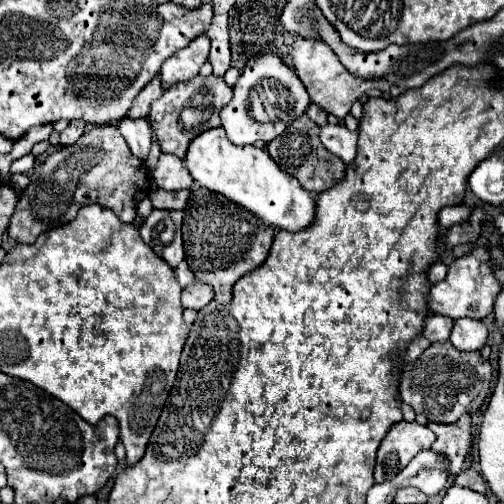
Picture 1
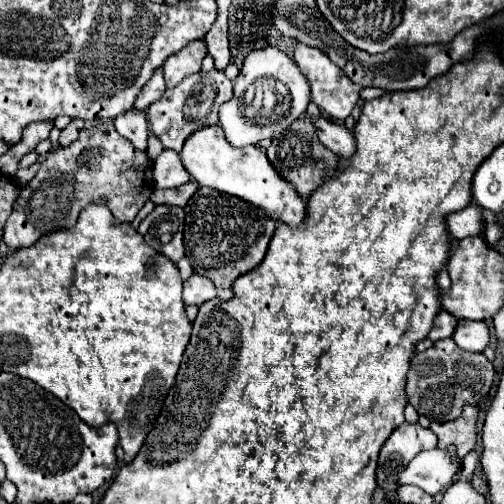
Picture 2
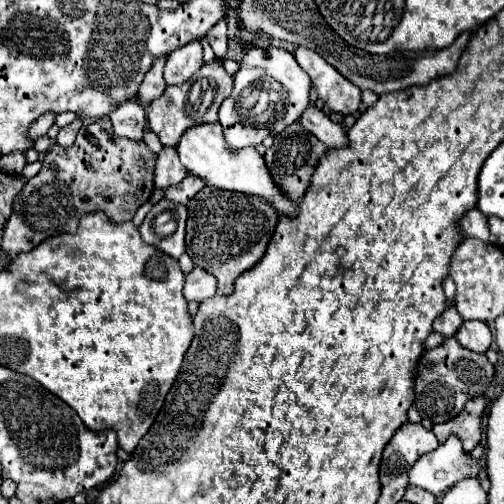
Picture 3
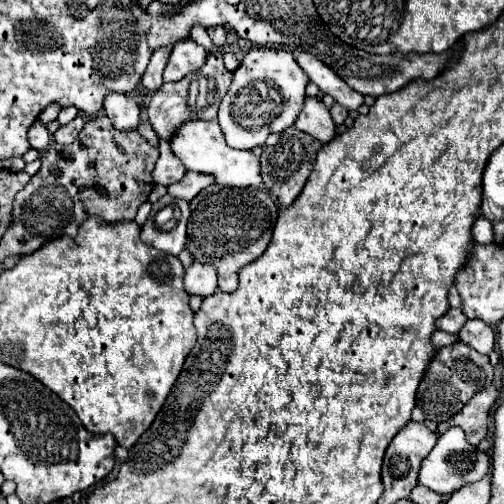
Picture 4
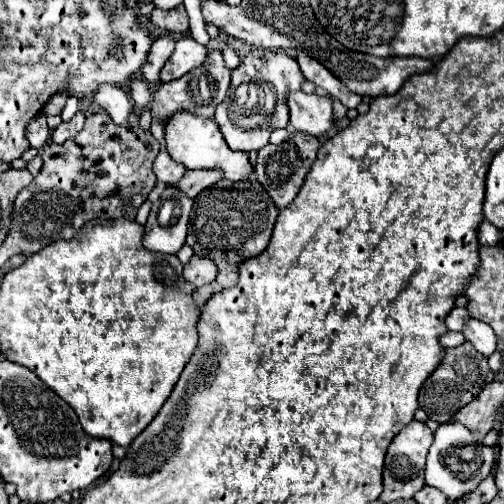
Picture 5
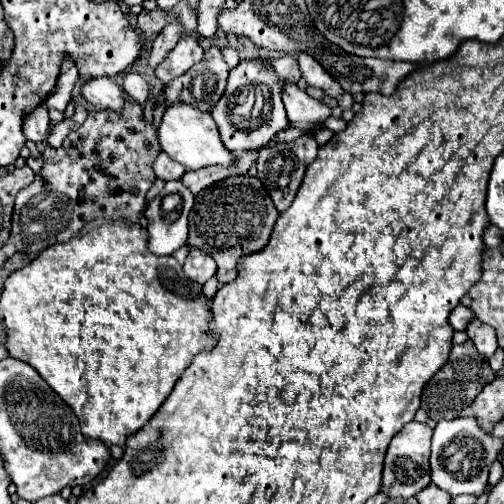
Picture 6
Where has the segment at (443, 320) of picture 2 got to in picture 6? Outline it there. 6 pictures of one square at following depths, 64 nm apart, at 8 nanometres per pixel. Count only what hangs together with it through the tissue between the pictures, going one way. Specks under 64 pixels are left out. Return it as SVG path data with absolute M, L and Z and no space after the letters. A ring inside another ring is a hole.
M456 306L456 308L452 310L452 314L450 314L450 326L452 326L454 330L466 330L466 324L468 324L472 318L474 318L474 316L472 316L470 308L466 308L466 306Z

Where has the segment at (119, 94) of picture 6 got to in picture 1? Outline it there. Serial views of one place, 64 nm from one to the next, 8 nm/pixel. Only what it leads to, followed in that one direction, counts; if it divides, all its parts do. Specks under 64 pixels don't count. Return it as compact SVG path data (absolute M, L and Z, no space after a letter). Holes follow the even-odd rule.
M124 118L124 120L120 120L118 130L124 136L124 140L128 142L132 154L138 160L146 160L150 146L152 146L152 130L150 130L148 120L146 118L138 118L138 120Z

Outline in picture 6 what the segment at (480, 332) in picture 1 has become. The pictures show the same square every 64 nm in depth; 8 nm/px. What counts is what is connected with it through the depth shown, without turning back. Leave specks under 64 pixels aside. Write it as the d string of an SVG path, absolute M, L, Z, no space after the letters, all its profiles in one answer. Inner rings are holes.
M472 320L468 324L468 328L466 328L466 334L474 342L474 346L478 348L478 352L484 354L486 358L490 358L496 352L496 348L498 348L496 332L488 324L484 324L480 320Z

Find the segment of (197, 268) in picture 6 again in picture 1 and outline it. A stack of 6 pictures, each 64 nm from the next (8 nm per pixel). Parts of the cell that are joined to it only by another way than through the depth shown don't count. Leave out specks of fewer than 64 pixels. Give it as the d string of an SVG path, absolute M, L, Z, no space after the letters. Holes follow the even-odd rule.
M194 282L188 288L182 290L182 308L192 308L192 310L202 310L210 300L214 298L212 288L206 284Z

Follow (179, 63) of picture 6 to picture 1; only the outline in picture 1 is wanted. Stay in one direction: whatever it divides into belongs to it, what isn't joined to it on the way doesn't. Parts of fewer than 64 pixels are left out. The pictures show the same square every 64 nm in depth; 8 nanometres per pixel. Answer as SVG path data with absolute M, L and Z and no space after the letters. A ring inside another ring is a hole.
M200 34L186 48L182 48L174 56L170 56L162 64L162 70L160 70L162 88L166 90L178 82L192 80L198 74L198 70L202 68L202 64L206 62L208 50L210 50L210 40L206 34Z

